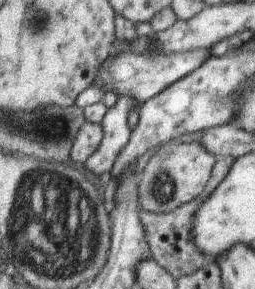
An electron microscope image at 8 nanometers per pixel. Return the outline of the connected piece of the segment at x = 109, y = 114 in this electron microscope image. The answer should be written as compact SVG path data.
M126 94L118 96L114 106L106 108L104 117L100 122L103 127L103 143L92 154L80 169L88 170L97 177L102 172L109 172L115 165L116 158L130 141L131 132L128 128L127 117L130 111L140 106L136 98Z

